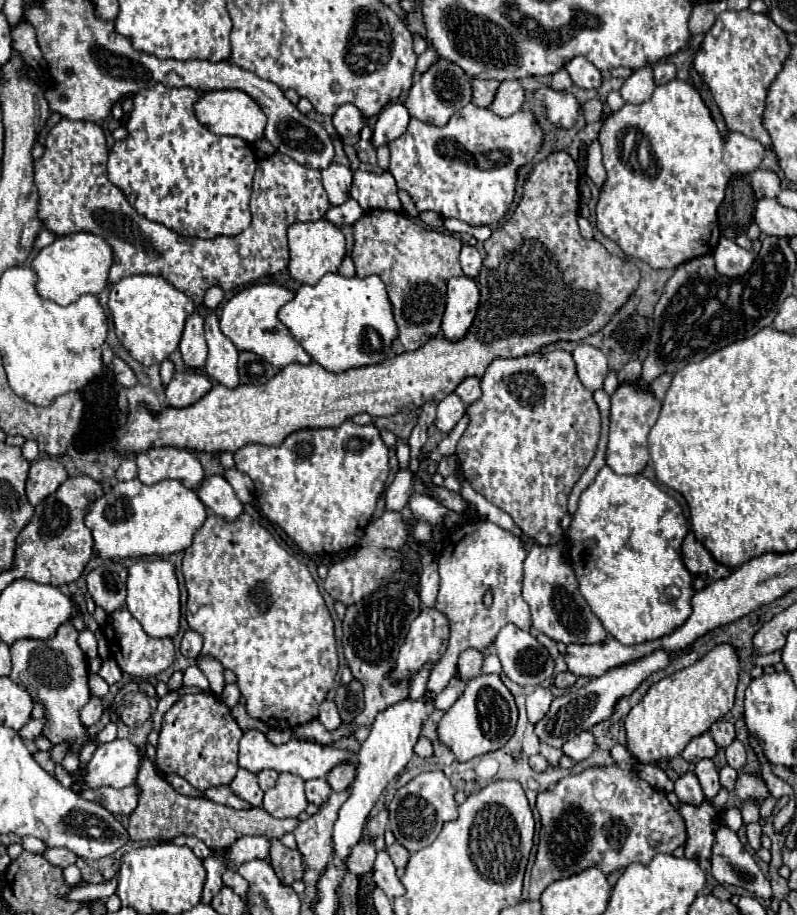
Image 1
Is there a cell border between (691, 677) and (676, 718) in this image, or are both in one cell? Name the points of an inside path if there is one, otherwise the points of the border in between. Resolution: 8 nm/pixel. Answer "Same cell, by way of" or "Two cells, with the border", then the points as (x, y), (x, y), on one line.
Same cell, by way of (686, 698)

